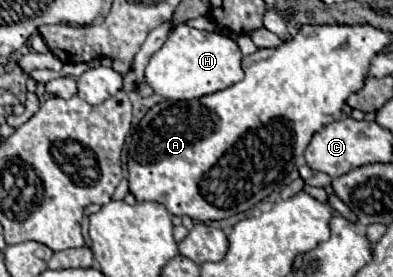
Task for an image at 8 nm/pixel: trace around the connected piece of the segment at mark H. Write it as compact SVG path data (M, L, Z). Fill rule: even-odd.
M177 25L165 45L149 59L145 69L145 81L153 91L165 99L199 99L203 95L227 89L243 79L241 51L237 43L219 33L205 33L189 25Z

